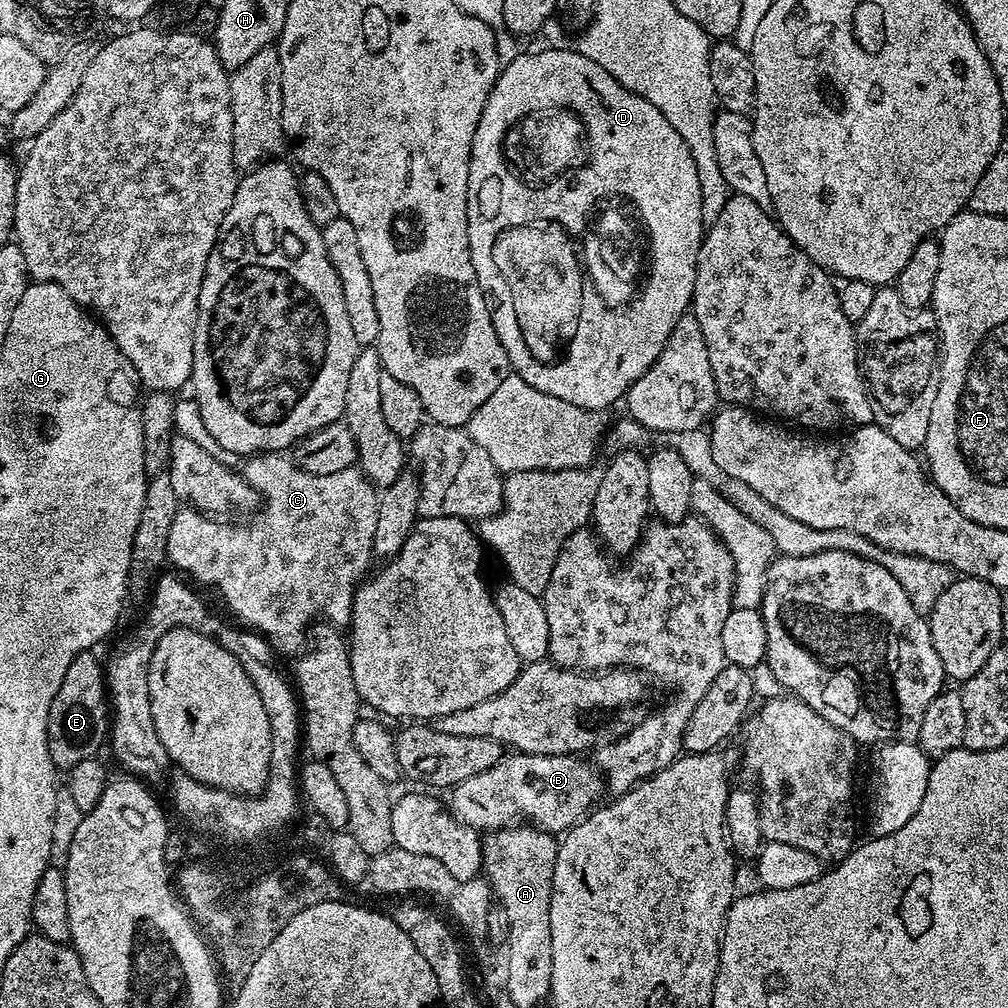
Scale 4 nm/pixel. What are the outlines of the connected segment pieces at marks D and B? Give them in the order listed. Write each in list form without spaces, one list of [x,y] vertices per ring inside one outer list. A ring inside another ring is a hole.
[[[548,47],[552,48],[544,48],[541,52],[521,51],[520,56],[514,58],[514,62],[501,67],[500,77],[490,90],[490,98],[486,98],[478,130],[474,130],[468,179],[470,258],[476,271],[478,286],[488,303],[492,325],[508,355],[511,371],[530,382],[534,390],[542,390],[542,394],[562,398],[562,402],[570,402],[579,408],[608,410],[615,400],[623,401],[628,387],[638,378],[642,378],[646,370],[650,370],[658,354],[662,354],[674,326],[678,326],[678,318],[682,318],[682,314],[689,311],[694,294],[698,250],[706,231],[702,218],[702,190],[698,186],[698,170],[694,158],[686,142],[682,142],[682,134],[678,134],[678,130],[674,130],[666,122],[662,110],[646,102],[646,98],[626,90],[615,78],[606,74],[606,70],[598,66],[598,62],[590,62],[590,58],[586,58],[582,53],[571,47]],[[583,228],[584,245],[580,248],[580,256],[584,259],[584,268],[588,271],[593,285],[584,277],[580,260],[576,257],[576,248],[572,245],[572,236],[578,235]],[[648,239],[652,239],[652,269],[648,272],[644,289],[640,290],[644,263],[648,260]],[[635,296],[636,304],[632,304],[632,308],[624,308],[624,312],[615,312],[610,306],[614,302],[627,301]]]
[[[501,755],[490,770],[482,770],[482,774],[474,774],[451,789],[450,811],[461,824],[473,830],[495,830],[527,822],[544,832],[563,834],[593,811],[600,788],[602,792],[602,776],[589,761],[588,765],[575,755],[510,755]]]

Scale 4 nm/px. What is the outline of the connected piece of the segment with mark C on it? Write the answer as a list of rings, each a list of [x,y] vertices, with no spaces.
[[[265,452],[263,454],[253,454],[243,461],[243,478],[255,492],[259,493],[259,499],[262,501],[262,507],[252,517],[257,516],[249,524],[223,524],[220,521],[223,519],[213,518],[196,507],[180,507],[174,514],[174,522],[170,525],[167,563],[169,565],[173,564],[176,567],[173,569],[177,573],[183,574],[193,581],[201,580],[202,583],[209,584],[212,588],[217,588],[220,591],[221,598],[228,603],[229,610],[241,620],[237,621],[241,625],[247,626],[251,631],[260,633],[277,653],[296,651],[296,653],[299,653],[305,647],[306,637],[310,632],[310,625],[317,618],[323,618],[327,623],[337,626],[351,625],[352,600],[356,596],[356,589],[360,587],[362,581],[365,579],[366,573],[369,571],[368,560],[370,561],[370,557],[372,556],[378,489],[376,485],[371,484],[365,478],[359,467],[338,470],[334,474],[318,474],[315,476],[299,468],[296,465],[295,459],[288,457],[287,460],[286,457],[287,455],[278,452]]]

